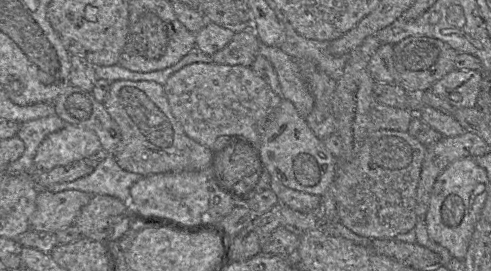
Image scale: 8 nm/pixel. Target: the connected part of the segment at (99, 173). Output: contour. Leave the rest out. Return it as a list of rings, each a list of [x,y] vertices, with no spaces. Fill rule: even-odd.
[[[102,154],[92,173],[71,182],[51,185],[46,190],[78,190],[89,195],[109,195],[123,202],[130,200],[130,188],[142,175],[123,170],[112,154]]]

